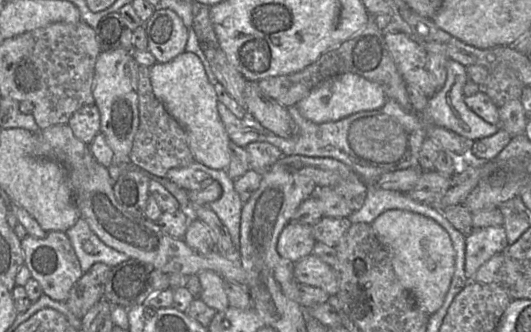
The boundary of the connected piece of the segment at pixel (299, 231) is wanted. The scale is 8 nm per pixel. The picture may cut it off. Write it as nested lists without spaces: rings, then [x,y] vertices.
[[[289,223],[278,238],[277,251],[282,258],[296,262],[312,254],[315,244],[312,225]]]

